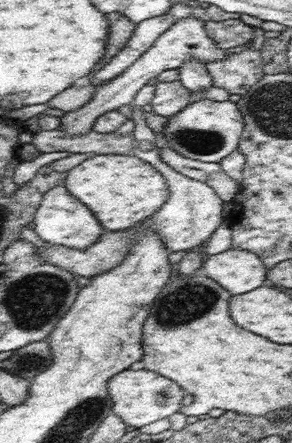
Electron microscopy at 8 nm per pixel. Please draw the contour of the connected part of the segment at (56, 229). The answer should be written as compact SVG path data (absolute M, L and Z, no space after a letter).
M64 182L54 185L44 193L33 220L35 226L33 230L42 240L49 242L49 244L61 244L68 248L86 250L90 248L90 245L98 242L100 236L106 231L103 226L100 226L101 222L94 218L94 214L73 194L70 194Z

